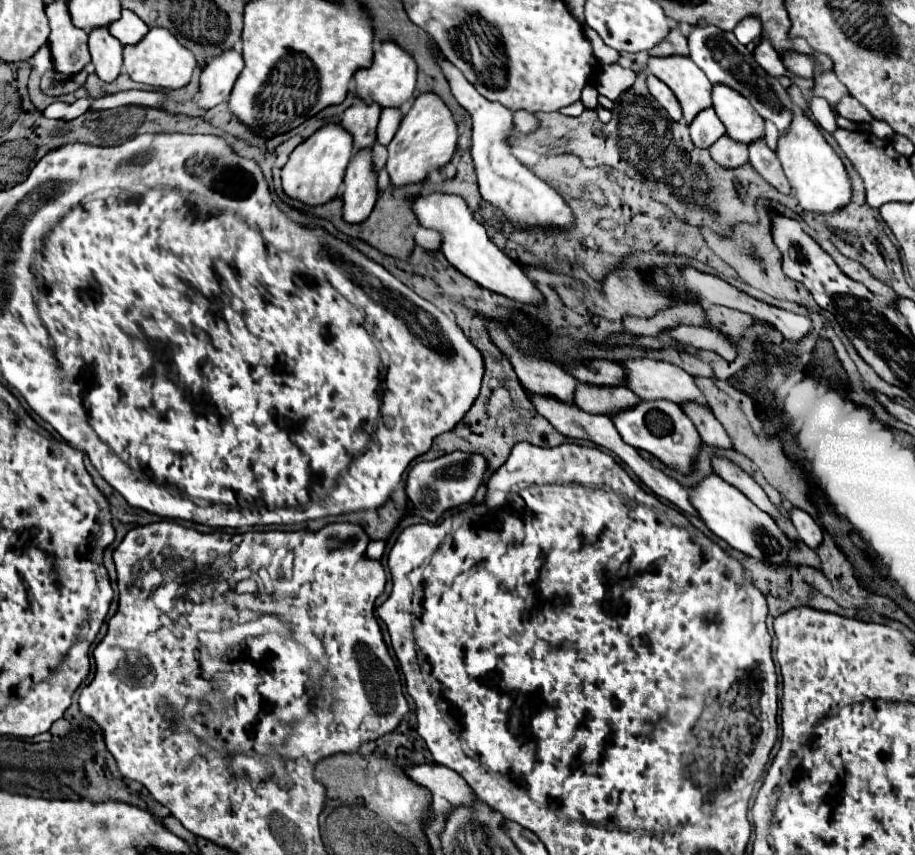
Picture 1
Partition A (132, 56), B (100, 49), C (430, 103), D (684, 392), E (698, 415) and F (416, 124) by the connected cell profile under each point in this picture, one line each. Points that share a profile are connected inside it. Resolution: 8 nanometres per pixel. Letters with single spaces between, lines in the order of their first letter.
A
B
C F
D
E

